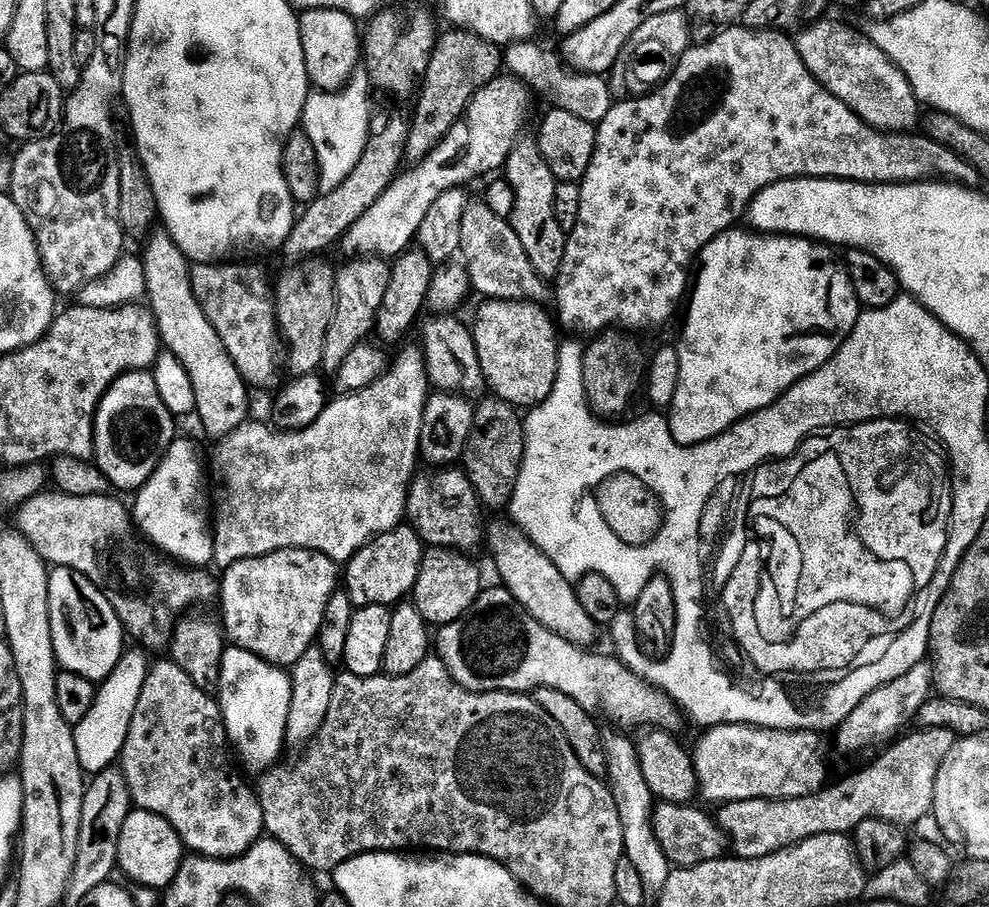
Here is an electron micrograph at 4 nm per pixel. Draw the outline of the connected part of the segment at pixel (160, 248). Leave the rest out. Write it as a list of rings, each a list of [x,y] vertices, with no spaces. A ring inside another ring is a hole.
[[[156,230],[147,237],[144,246],[144,256],[142,255],[144,290],[147,301],[150,300],[148,302],[152,314],[156,317],[163,347],[169,353],[173,353],[177,362],[187,370],[192,367],[193,357],[190,354],[197,352],[223,353],[222,338],[218,338],[218,330],[214,330],[210,318],[206,318],[192,289],[193,265],[188,257],[182,254],[182,250],[178,250],[174,238],[170,238],[167,230]]]

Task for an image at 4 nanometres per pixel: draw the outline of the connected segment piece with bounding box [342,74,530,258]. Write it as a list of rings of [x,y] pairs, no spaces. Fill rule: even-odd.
[[[500,74],[474,93],[468,107],[441,139],[437,147],[410,172],[394,180],[378,200],[351,227],[342,241],[350,255],[396,258],[406,252],[434,202],[446,191],[466,184],[507,165],[513,146],[521,137],[520,130],[528,106],[529,87],[517,77]]]

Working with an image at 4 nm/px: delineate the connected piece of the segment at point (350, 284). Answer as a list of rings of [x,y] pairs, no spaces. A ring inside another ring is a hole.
[[[356,258],[350,261],[339,267],[336,273],[335,316],[327,330],[323,351],[322,366],[326,368],[332,363],[331,367],[338,369],[351,350],[369,337],[367,334],[377,325],[378,313],[391,282],[392,268],[387,261],[380,258]]]

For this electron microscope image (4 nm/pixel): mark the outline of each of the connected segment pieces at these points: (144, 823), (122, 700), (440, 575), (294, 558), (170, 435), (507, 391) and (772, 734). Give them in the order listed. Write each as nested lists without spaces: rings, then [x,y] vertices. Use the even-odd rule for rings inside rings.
[[[132,810],[122,826],[121,840],[118,842],[117,858],[119,860],[119,871],[124,871],[130,879],[136,884],[145,884],[148,888],[167,889],[172,880],[178,874],[180,864],[186,855],[184,844],[180,841],[180,836],[174,830],[174,826],[170,822],[166,822],[166,818],[162,818],[153,812],[142,812]]]
[[[125,651],[108,679],[96,689],[96,700],[89,713],[75,725],[76,753],[85,773],[95,774],[113,767],[124,751],[126,734],[130,730],[130,718],[134,718],[134,706],[138,706],[138,694],[148,677],[150,660],[140,652]]]
[[[429,547],[425,551],[414,592],[420,595],[419,609],[429,625],[453,624],[472,611],[474,602],[482,595],[480,568],[472,559],[471,555],[454,552],[451,548]]]
[[[287,548],[268,556],[243,559],[223,569],[218,601],[224,607],[222,624],[227,635],[231,639],[233,636],[239,647],[270,664],[291,666],[298,663],[302,654],[317,643],[326,602],[330,602],[338,588],[336,568],[337,561],[326,554]]]
[[[151,371],[126,372],[119,376],[108,387],[108,393],[100,399],[100,408],[96,411],[96,451],[94,464],[101,472],[104,472],[113,489],[121,488],[129,494],[135,493],[144,487],[151,476],[156,473],[156,468],[162,462],[162,458],[168,452],[173,440],[177,439],[177,422],[174,415],[159,396],[158,386]]]
[[[489,299],[487,302],[484,302],[484,305],[480,308],[480,313],[476,316],[476,324],[474,323],[474,327],[472,328],[472,336],[476,339],[476,349],[478,350],[478,358],[482,362],[482,374],[484,375],[484,379],[486,381],[487,387],[489,389],[493,388],[495,395],[499,397],[499,399],[504,400],[508,404],[515,406],[520,410],[531,410],[536,407],[536,405],[543,402],[543,400],[550,394],[550,390],[554,390],[554,382],[556,381],[556,375],[558,374],[558,362],[562,359],[561,353],[556,353],[556,328],[557,325],[554,323],[552,325],[552,320],[547,316],[546,313],[542,310],[543,307],[539,303],[533,303],[531,300],[503,300],[503,299]]]
[[[717,724],[709,727],[708,732],[694,747],[694,767],[696,782],[701,797],[713,800],[716,806],[733,804],[739,800],[793,800],[799,796],[810,796],[819,793],[825,787],[824,780],[824,744],[820,741],[821,733],[813,730],[789,730],[788,728],[755,728],[752,724]]]

